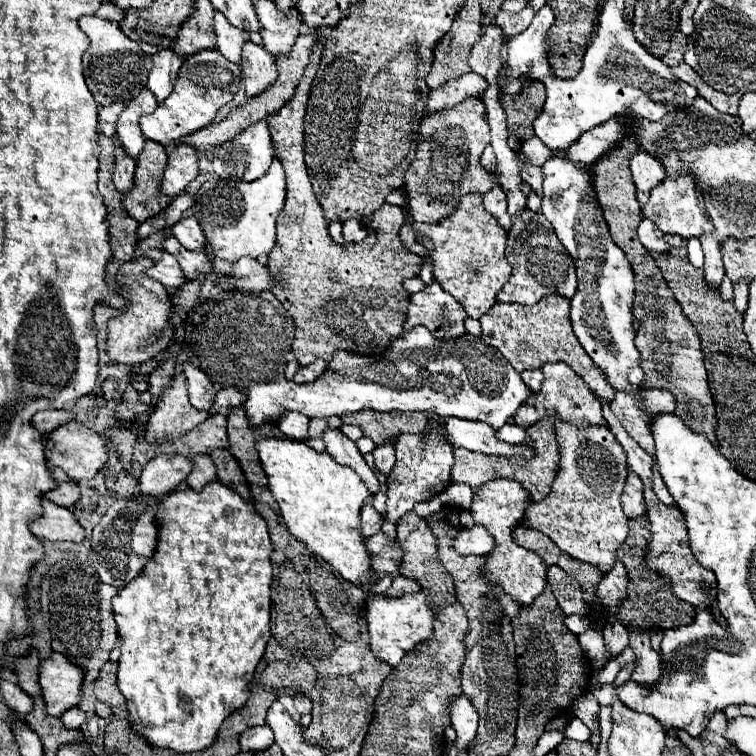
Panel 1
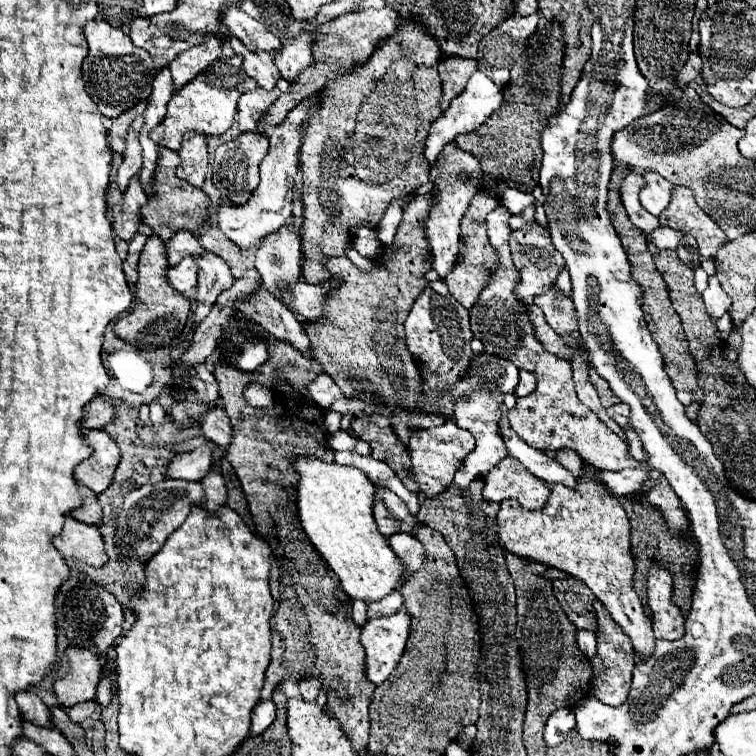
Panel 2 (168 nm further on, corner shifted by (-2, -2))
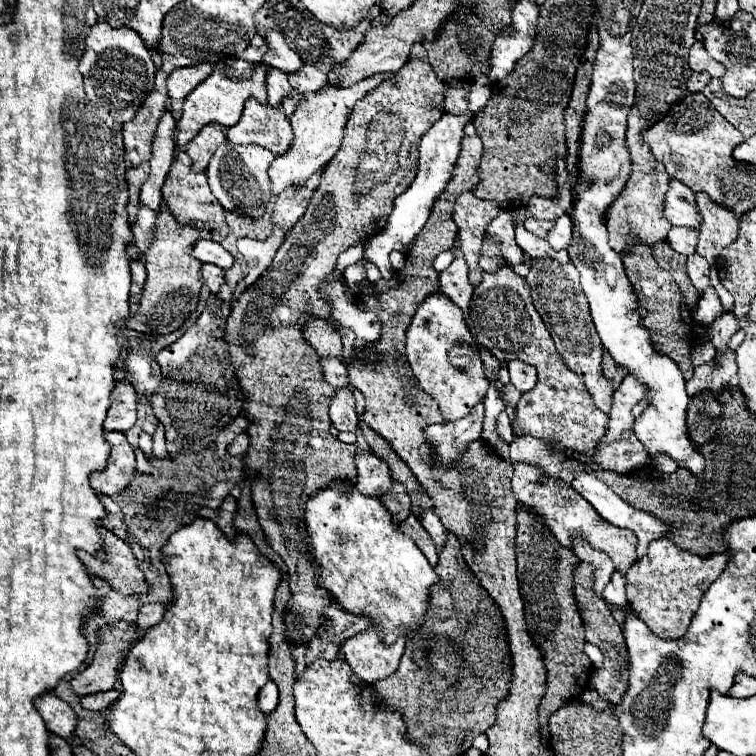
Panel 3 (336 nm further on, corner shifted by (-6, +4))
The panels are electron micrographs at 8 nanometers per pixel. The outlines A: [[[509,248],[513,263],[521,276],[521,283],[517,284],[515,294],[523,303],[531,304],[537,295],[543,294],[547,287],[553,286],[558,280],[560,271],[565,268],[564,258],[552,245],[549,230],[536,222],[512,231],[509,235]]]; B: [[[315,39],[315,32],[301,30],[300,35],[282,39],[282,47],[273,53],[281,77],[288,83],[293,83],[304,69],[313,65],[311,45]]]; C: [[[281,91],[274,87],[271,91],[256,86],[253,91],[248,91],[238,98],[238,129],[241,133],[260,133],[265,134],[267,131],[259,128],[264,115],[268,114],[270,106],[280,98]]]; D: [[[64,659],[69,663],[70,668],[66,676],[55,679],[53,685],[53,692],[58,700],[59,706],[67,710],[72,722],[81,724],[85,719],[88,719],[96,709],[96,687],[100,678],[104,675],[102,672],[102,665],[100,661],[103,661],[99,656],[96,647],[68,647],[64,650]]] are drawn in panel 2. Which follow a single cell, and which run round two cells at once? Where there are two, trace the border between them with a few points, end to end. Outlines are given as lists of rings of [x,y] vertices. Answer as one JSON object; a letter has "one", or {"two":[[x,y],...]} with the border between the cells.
{"A":"one","B":"one","C":"one","D":{"two":[[94,700],[84,700],[66,709]]}}

